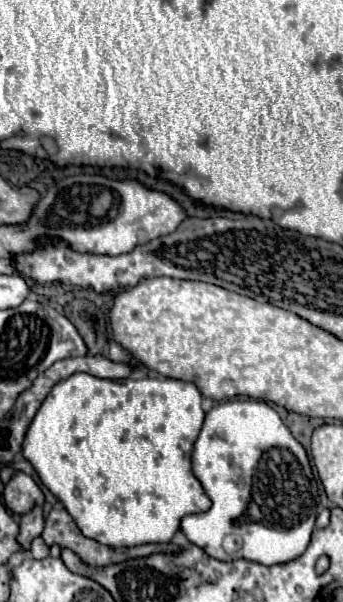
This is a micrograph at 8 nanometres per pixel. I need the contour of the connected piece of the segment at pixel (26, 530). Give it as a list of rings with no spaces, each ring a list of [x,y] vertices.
[[[35,507],[33,511],[29,511],[21,517],[17,541],[23,547],[23,553],[29,553],[31,541],[43,533],[43,523],[45,521],[43,521],[43,509],[41,507]]]

